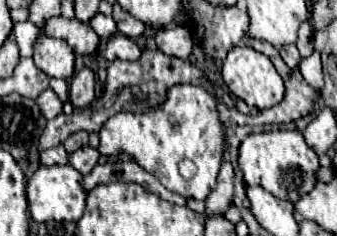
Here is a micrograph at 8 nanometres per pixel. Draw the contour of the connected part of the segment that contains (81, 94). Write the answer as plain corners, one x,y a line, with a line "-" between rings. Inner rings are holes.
89,68
77,72
69,82
69,100
75,108
87,108
95,100
95,74

